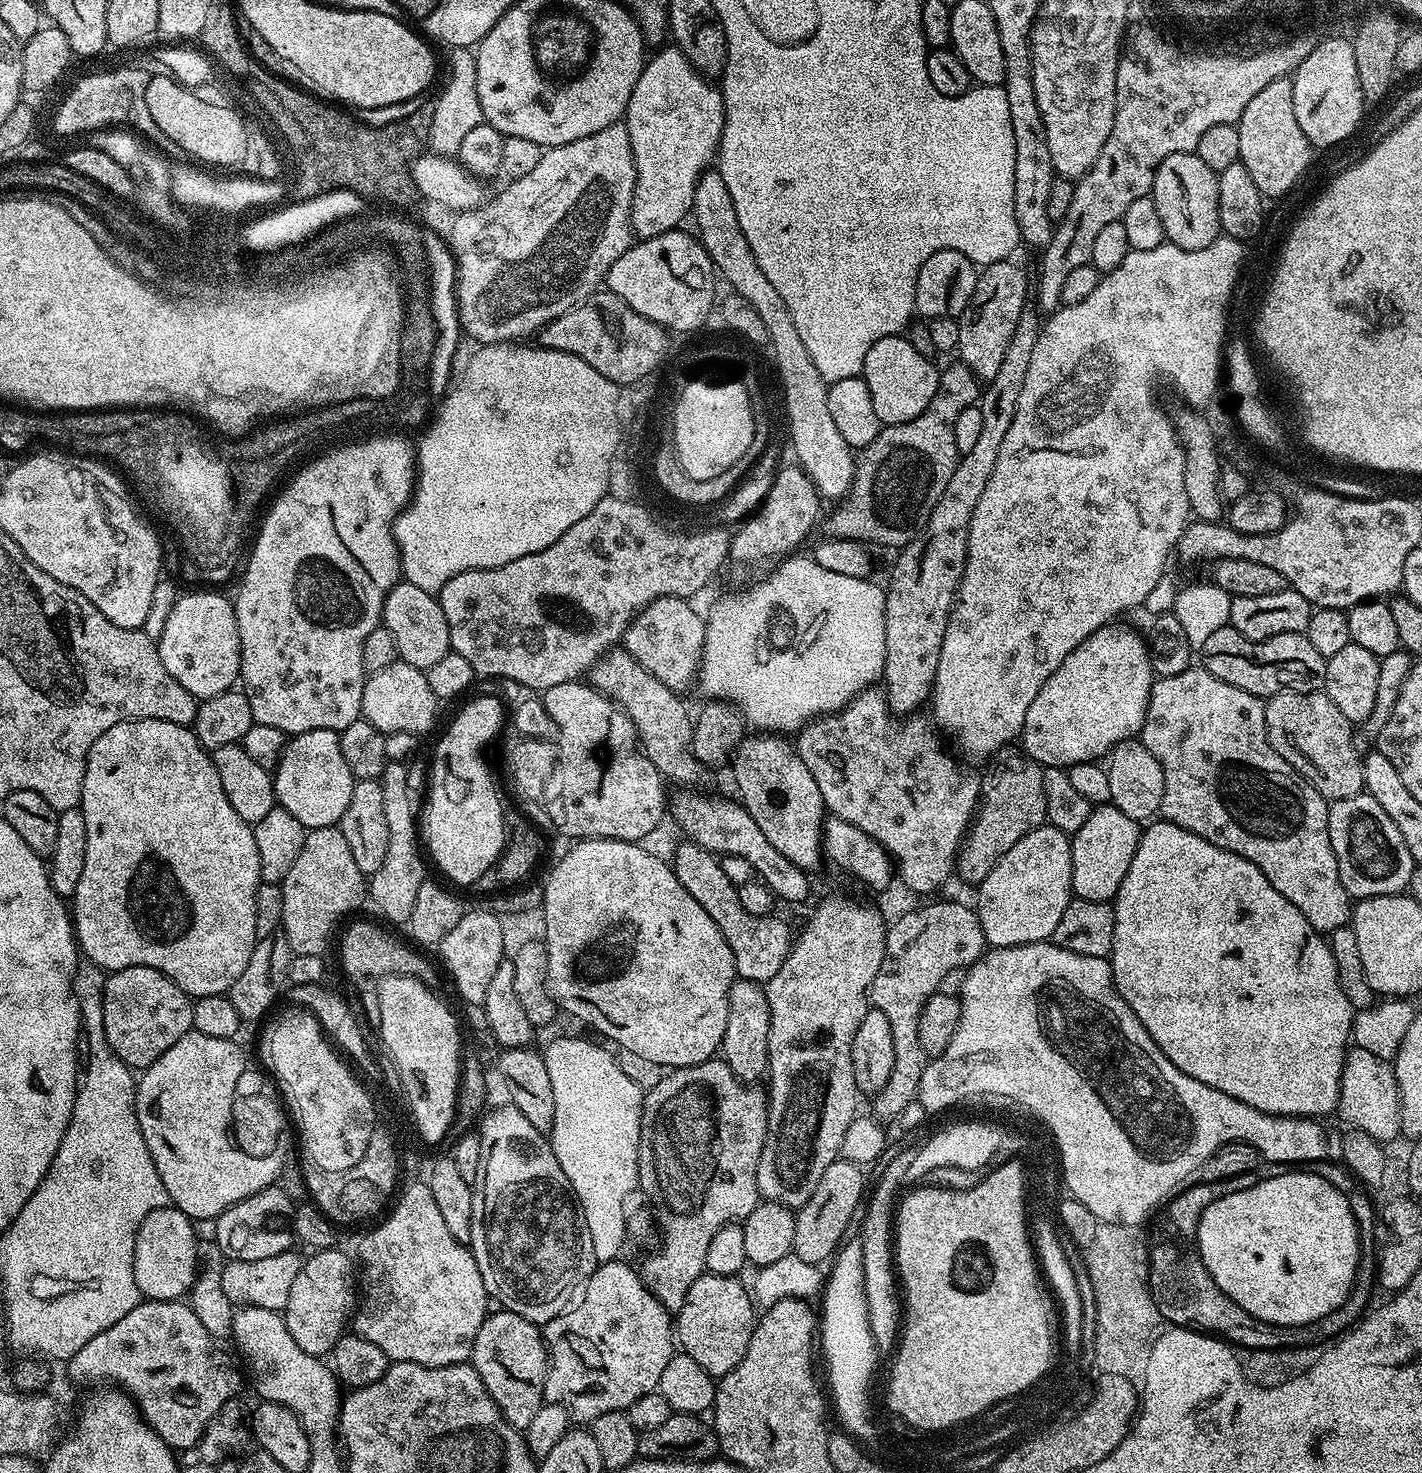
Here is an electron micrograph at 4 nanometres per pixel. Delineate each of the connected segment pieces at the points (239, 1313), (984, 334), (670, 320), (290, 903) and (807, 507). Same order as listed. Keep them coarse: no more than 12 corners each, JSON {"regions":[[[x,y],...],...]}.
{"regions":[[[237,1307],[230,1336],[260,1398],[334,1440],[342,1385],[283,1315]],[[1011,259],[977,275],[959,317],[958,360],[998,374],[1030,276]],[[691,231],[633,243],[606,288],[696,334],[718,276]],[[339,826],[305,835],[282,890],[293,956],[324,956],[366,900]],[[781,467],[732,536],[731,563],[779,562],[821,519],[803,468]]]}

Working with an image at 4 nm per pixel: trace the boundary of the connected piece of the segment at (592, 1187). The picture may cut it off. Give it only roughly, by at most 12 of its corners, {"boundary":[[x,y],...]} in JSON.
{"boundary":[[556,1036],[552,1149],[600,1264],[638,1184],[639,1088]]}

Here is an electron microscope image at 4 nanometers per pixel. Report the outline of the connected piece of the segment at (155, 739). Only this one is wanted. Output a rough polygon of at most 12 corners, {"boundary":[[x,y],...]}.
{"boundary":[[195,731],[88,751],[70,915],[109,973],[223,996],[258,939],[253,825]]}

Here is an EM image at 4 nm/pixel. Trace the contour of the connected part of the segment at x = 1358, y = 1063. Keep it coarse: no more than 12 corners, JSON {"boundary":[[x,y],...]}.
{"boundary":[[1349,1047],[1338,1116],[1381,1142],[1401,1135],[1389,1061]]}

